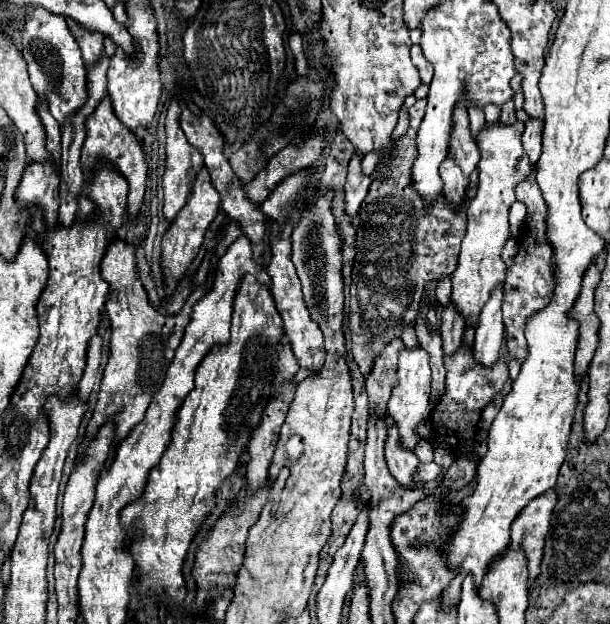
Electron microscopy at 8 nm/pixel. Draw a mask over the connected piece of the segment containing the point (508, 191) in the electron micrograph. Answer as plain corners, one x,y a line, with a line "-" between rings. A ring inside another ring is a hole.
496,122
496,124
486,124
476,136
482,154
478,162
480,182
476,186
476,196
470,200
468,206
468,230
466,236
462,238
458,268
452,274
452,304
456,306
456,310
460,310
466,324
472,326
476,326
480,310
484,302
488,302
492,290
506,276
506,266
500,254
510,236
508,210
516,202
514,188
520,182
524,182
524,178
528,178
534,168
520,142
522,132
524,132
524,122
514,122
510,126

